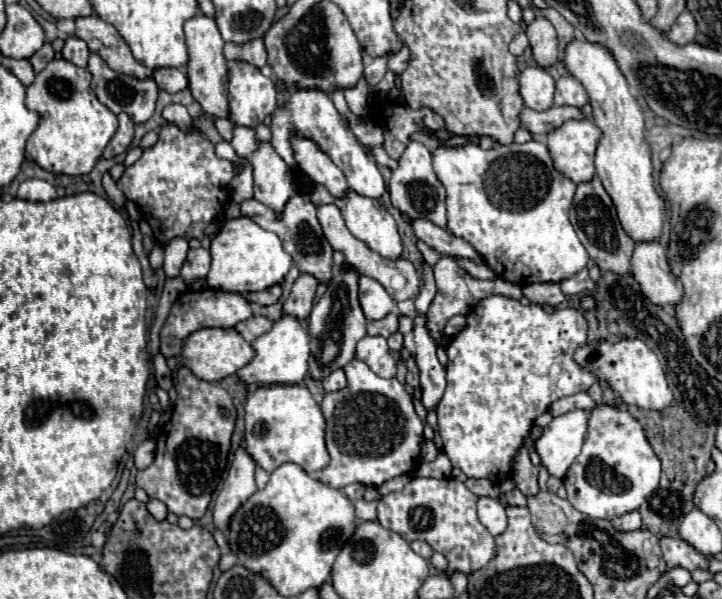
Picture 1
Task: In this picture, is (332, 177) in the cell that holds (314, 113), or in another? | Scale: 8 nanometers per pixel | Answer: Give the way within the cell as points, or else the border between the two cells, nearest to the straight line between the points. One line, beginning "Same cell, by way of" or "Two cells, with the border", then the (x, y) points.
Two cells, with the border (292, 134), (309, 136), (309, 138), (316, 140), (319, 146), (321, 146), (321, 150), (324, 150), (331, 157), (331, 160), (343, 171), (349, 188)

